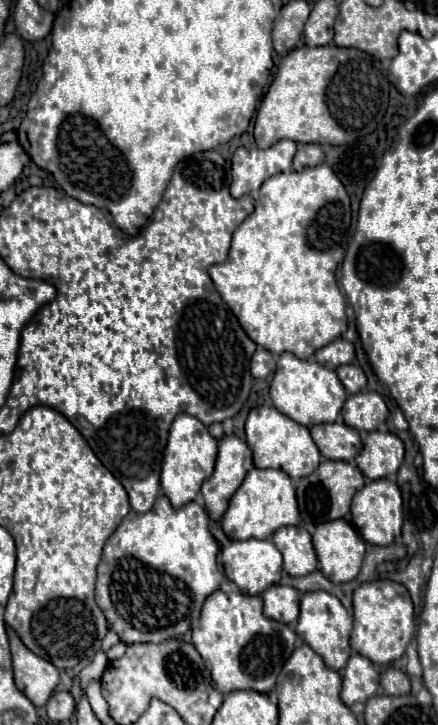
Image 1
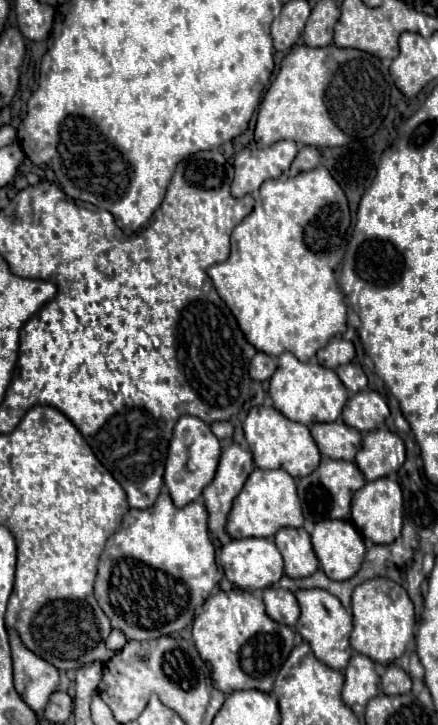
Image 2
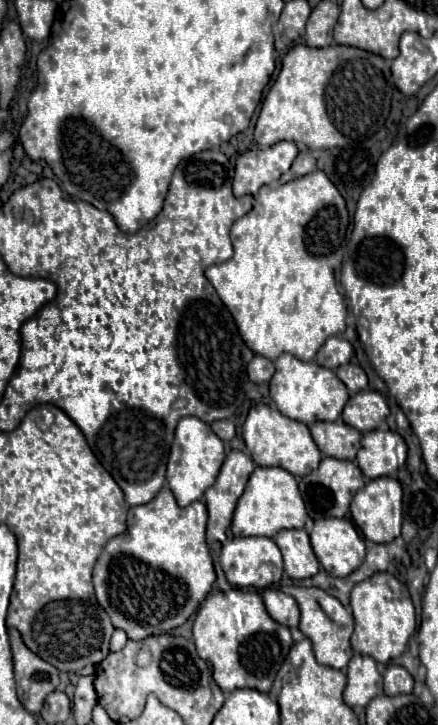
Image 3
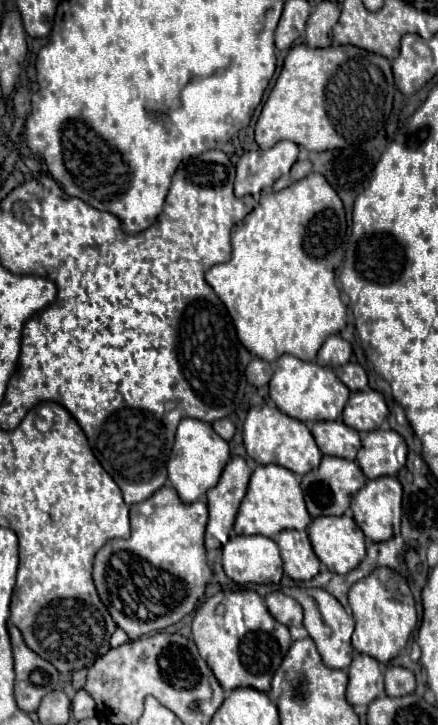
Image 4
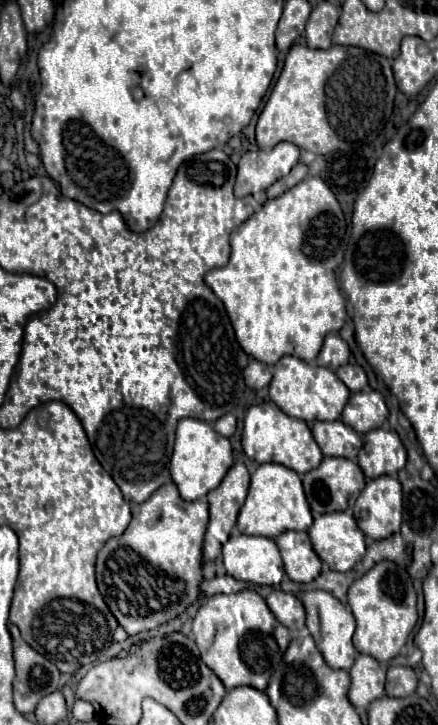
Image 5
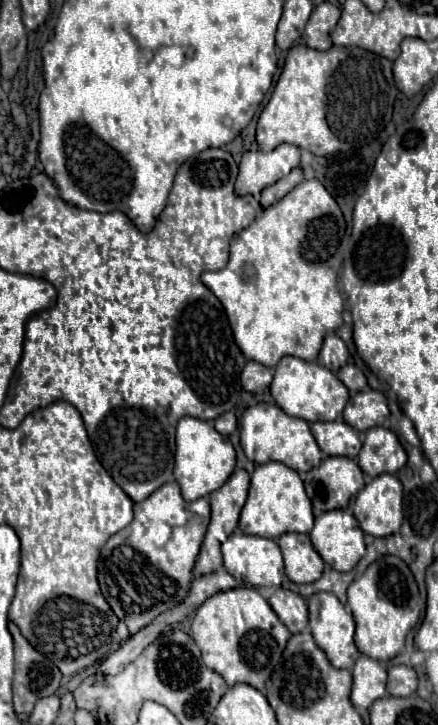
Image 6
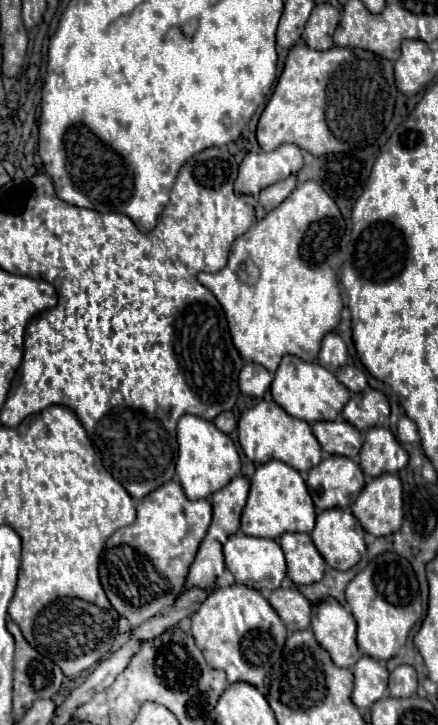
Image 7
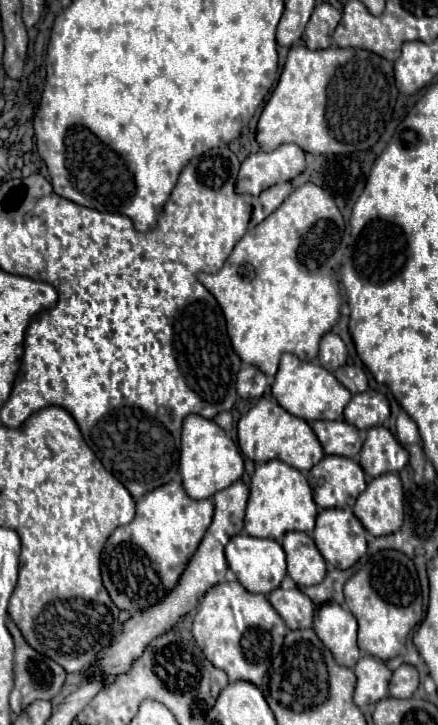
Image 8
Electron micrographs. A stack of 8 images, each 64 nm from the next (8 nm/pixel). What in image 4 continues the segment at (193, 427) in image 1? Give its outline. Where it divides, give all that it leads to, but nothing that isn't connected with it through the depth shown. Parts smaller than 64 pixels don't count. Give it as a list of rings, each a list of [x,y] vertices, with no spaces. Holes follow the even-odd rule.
[[[184,418],[178,424],[176,442],[172,446],[172,456],[168,460],[168,478],[176,488],[180,500],[190,504],[200,500],[208,492],[208,488],[216,486],[216,480],[220,480],[220,472],[224,470],[224,464],[228,464],[228,460],[230,460],[228,442],[220,438],[208,422]]]

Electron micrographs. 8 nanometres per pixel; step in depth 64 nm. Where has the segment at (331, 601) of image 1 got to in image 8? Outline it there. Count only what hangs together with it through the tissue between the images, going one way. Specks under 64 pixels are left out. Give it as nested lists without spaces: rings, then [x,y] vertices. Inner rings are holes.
[[[322,604],[314,616],[314,630],[328,644],[338,664],[354,668],[360,660],[360,648],[356,642],[356,618],[340,604]]]

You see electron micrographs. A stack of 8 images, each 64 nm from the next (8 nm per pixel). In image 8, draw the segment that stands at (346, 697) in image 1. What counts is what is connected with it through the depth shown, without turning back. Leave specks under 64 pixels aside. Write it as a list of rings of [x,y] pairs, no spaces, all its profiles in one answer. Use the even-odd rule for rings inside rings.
[[[364,656],[356,668],[356,690],[354,690],[354,702],[356,706],[364,708],[370,704],[376,704],[378,700],[382,700],[384,696],[388,696],[388,684],[392,678],[392,672],[388,670],[388,666],[374,658],[374,656]]]

